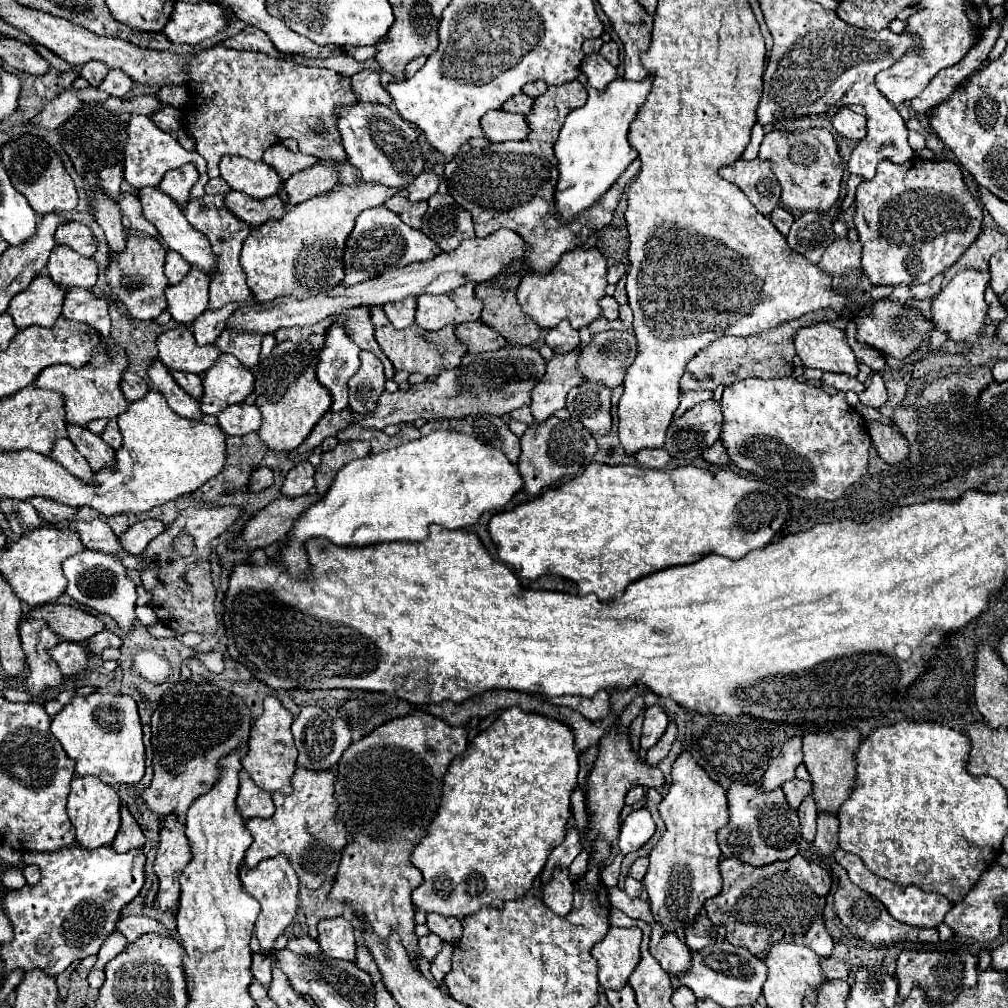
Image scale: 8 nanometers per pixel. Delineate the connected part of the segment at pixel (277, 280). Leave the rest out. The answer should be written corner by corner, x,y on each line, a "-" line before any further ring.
361,181
359,187
335,185
331,193
291,205
279,221
267,221
251,231
243,241
241,267
255,299
263,303
281,295
305,299
307,295
317,295
319,291
335,287
339,279
343,279
343,243
351,233
357,215
367,207
383,205
395,193
397,191
391,187
365,181

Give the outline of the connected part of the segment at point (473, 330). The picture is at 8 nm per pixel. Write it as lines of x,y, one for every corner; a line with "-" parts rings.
483,321
461,323
455,331
457,339
467,345
467,353
487,353
505,347
505,339
487,327

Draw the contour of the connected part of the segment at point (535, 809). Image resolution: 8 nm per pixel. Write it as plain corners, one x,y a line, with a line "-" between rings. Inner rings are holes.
511,707
507,711
503,711
497,721
483,733
479,733
471,745
467,747
467,751
457,757
447,775
445,775
445,787
443,787
443,799
441,799
441,807
437,817
433,819
433,823
429,825
429,837
423,837
419,841
419,845
415,847
413,855
411,855
411,863
423,873
423,885
419,885
413,891
413,903
425,911
425,913
441,913
445,917
457,917
463,919
475,911
479,911
483,905
491,905
491,907
501,907
505,901
517,899
521,895
525,895
525,891
531,889
533,879
541,873
541,869
547,863
549,853
553,851
553,847
557,847
559,843
563,843
567,829
569,829
569,819
571,819
571,795
577,789
577,773
579,773
579,753
575,751
575,735
573,729
557,719
545,717
545,715
537,715
537,713
525,713
519,707

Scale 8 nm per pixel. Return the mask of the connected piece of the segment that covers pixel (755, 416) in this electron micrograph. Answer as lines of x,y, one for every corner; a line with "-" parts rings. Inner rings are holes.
783,377
783,379
771,379
771,381
763,381
763,379
743,379
743,381
735,381
733,385
725,387
723,391
723,399
721,399
721,409
723,409
723,429
721,429
721,441
723,447
729,451
731,463
735,463
739,469
751,471
755,473
755,477
759,479
767,479
777,483
779,487
783,487
785,491
799,495
803,499
827,499
827,501
835,501
839,499
847,487
851,487
857,479
861,479
867,473
867,453
869,453
869,445
871,445
871,437
867,435
867,427
863,423
863,417
859,417
855,413
855,409
845,401
845,393
837,391
833,395
823,393
819,387
811,387
803,381
797,381
793,377

